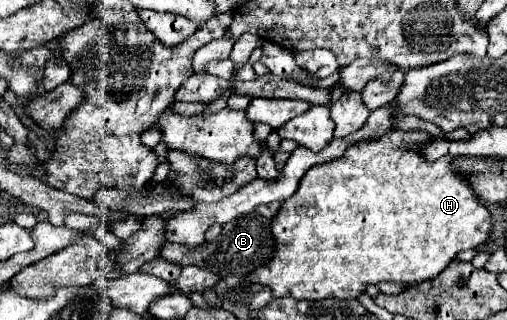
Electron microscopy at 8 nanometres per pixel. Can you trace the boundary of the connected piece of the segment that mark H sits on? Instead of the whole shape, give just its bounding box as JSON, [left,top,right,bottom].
[249,130,491,300]

